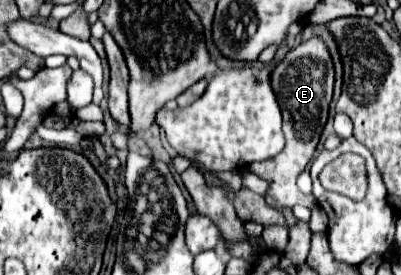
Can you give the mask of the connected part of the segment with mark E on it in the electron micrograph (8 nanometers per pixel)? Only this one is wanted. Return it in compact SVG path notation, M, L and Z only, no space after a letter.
M314 35L312 39L290 49L284 55L284 59L272 69L270 83L272 83L272 91L278 99L282 119L284 119L282 129L286 135L286 147L276 157L260 161L260 163L252 163L248 167L258 177L268 181L268 191L266 191L264 199L276 211L292 209L296 203L312 209L316 205L314 195L300 193L296 187L296 179L306 169L308 161L312 159L312 155L316 151L320 133L328 119L328 107L332 101L332 91L334 91L334 63L332 63L332 55L330 55L326 43L322 41L322 37Z

